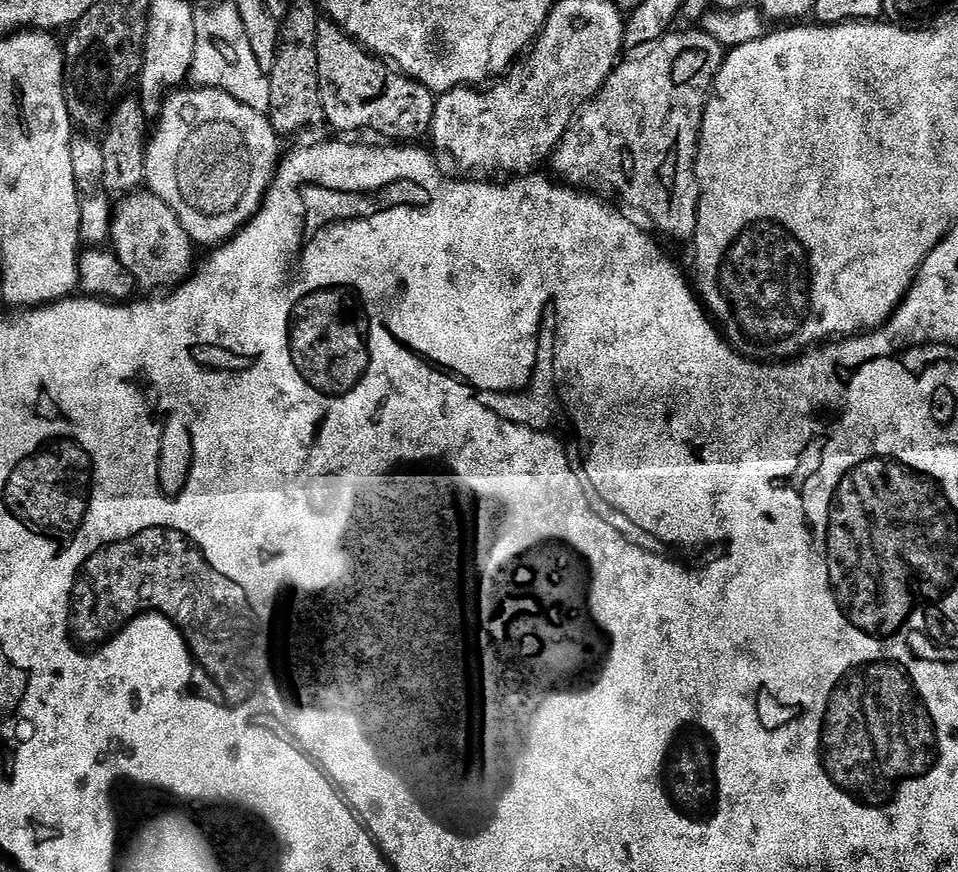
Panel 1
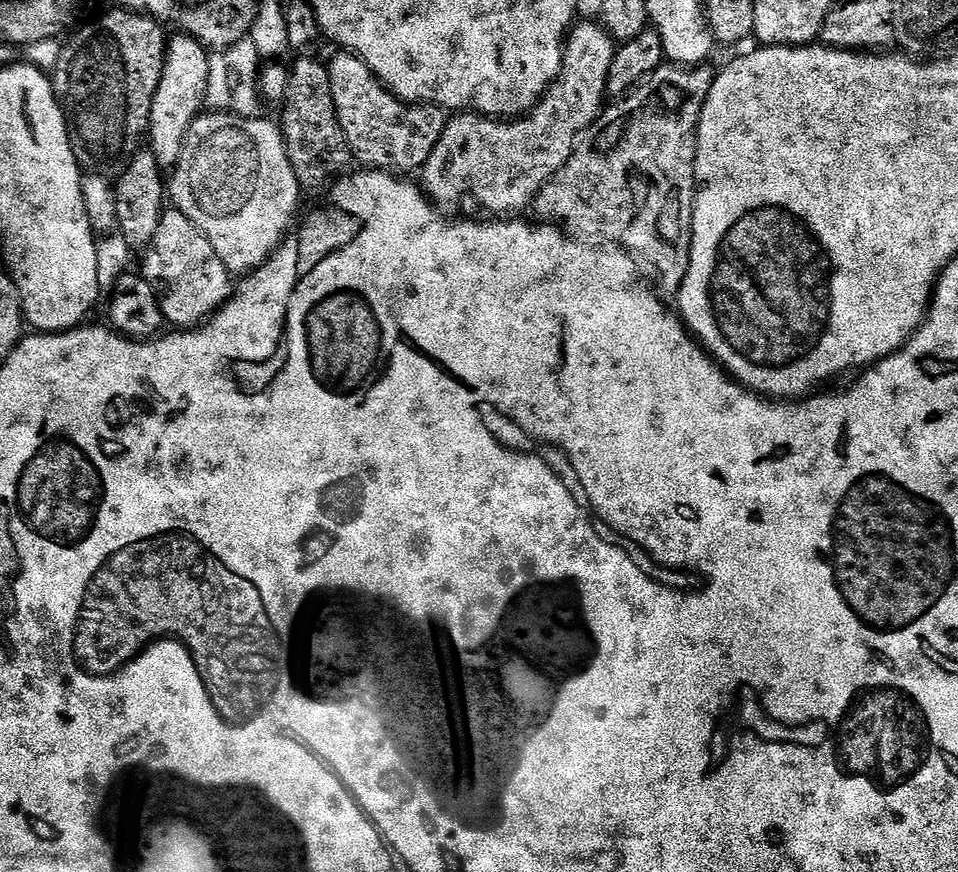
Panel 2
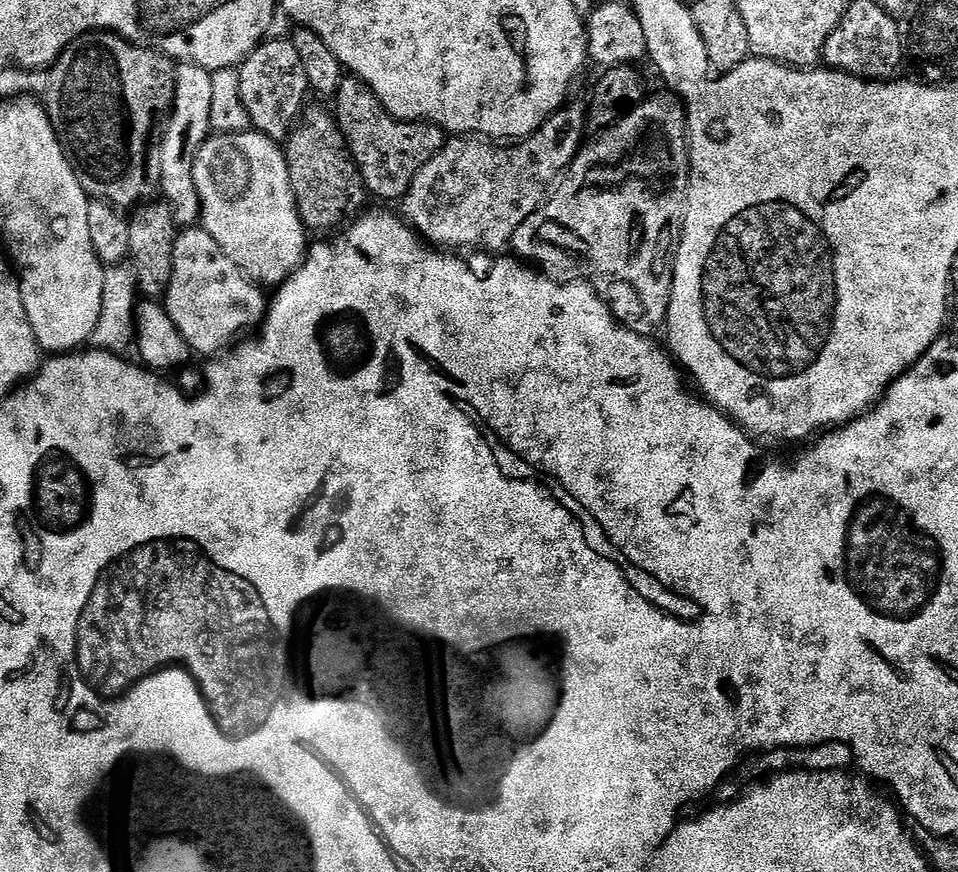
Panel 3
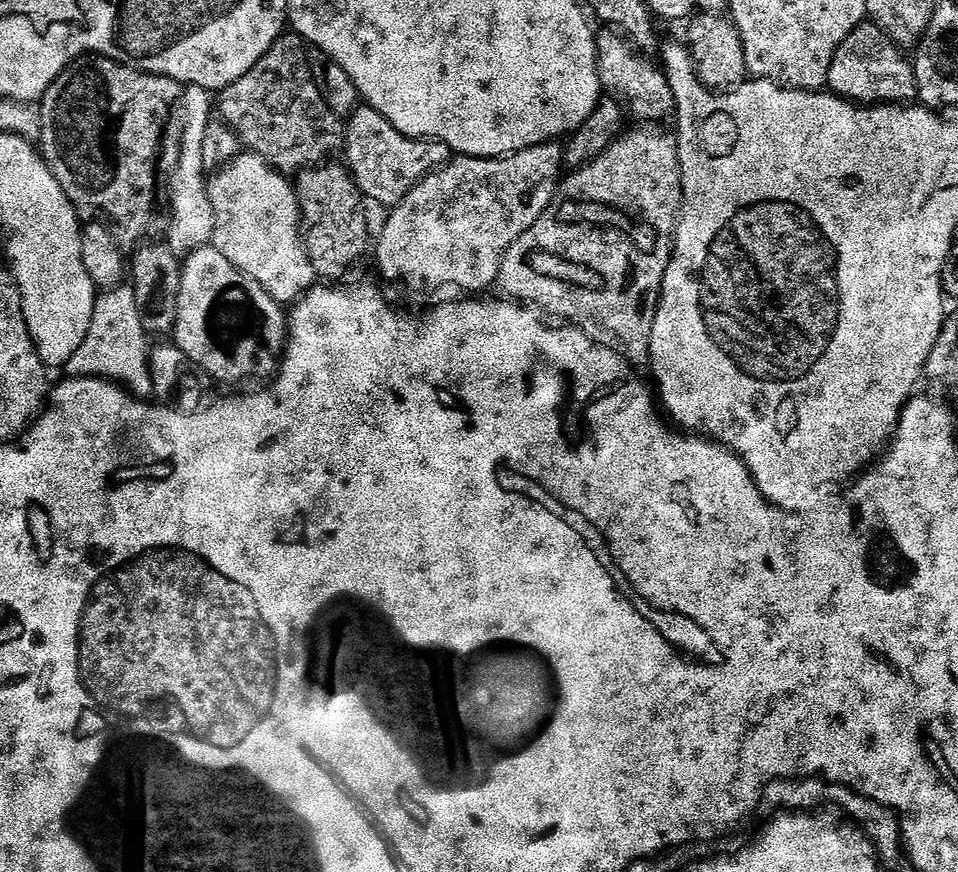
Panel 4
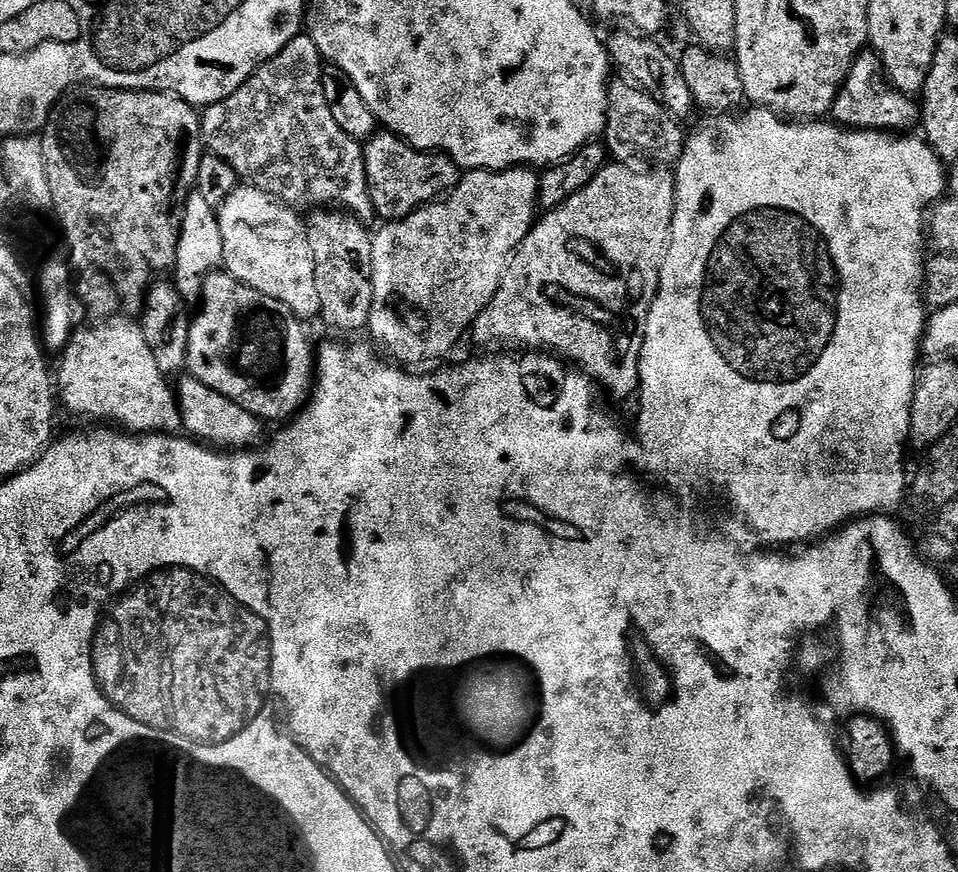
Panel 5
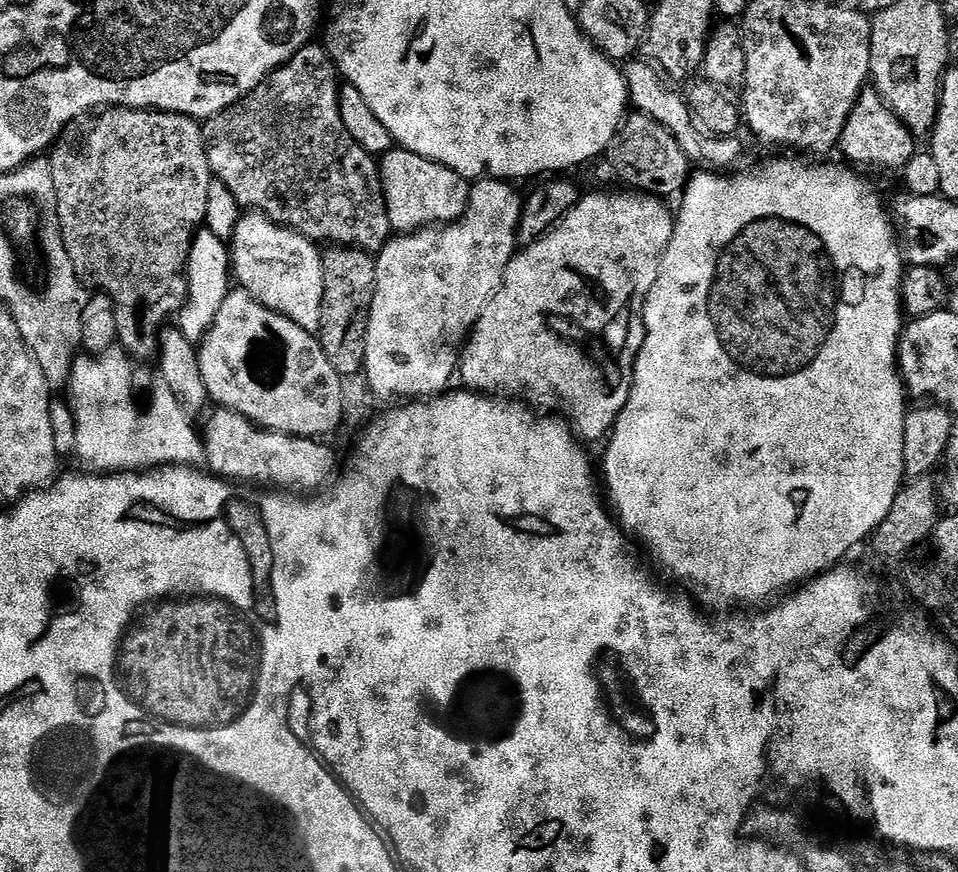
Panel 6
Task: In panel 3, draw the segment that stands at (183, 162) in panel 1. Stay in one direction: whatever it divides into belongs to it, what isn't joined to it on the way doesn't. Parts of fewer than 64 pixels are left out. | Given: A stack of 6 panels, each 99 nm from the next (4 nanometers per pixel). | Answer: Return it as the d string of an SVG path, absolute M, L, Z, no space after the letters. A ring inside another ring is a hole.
M249 130L231 134L212 134L194 158L194 186L200 199L199 223L205 232L222 246L222 254L234 266L261 285L279 286L304 263L306 229L296 209L294 190L290 186L288 157L277 141L261 132Z

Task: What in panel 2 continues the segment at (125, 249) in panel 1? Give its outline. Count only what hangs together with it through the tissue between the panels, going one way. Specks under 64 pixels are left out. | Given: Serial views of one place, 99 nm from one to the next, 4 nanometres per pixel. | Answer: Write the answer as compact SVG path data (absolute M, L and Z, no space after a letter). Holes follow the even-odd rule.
M175 206L165 211L151 244L143 249L142 256L144 280L150 282L156 291L158 306L173 329L192 330L205 323L234 291L233 277L222 258L218 258L214 246L210 246L198 226L194 226L194 222L190 222L190 218Z

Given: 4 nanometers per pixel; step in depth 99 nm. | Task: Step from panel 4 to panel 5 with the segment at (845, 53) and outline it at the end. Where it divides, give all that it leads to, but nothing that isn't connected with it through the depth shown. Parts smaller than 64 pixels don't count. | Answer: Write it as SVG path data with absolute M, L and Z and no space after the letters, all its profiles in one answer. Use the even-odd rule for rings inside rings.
M865 50L857 56L850 66L850 74L844 87L836 96L830 116L835 123L845 128L863 128L874 132L908 134L921 123L922 108L907 92L899 89L888 79L882 58L876 52Z

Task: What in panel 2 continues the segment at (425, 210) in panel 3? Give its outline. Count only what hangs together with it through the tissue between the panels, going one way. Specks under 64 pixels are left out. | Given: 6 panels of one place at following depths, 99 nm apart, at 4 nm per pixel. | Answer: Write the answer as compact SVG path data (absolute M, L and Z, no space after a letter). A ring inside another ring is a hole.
M580 23L566 37L556 81L523 118L493 118L466 111L449 119L422 169L422 188L433 204L448 210L463 196L472 195L488 211L485 213L512 218L523 213L520 211L566 166L572 149L605 107L606 78L618 47L599 23Z

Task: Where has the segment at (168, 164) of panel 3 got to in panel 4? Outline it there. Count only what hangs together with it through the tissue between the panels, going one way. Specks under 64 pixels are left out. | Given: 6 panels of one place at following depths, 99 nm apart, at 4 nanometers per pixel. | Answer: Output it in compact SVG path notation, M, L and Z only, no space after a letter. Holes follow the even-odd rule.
M187 85L184 89L182 142L178 154L178 166L174 166L174 174L172 175L170 215L166 221L168 248L181 258L190 255L199 248L209 247L216 229L214 206L210 202L210 190L208 189L209 177L204 171L204 163L202 162L202 146L206 139L206 126L210 126L213 118L213 93L202 86Z

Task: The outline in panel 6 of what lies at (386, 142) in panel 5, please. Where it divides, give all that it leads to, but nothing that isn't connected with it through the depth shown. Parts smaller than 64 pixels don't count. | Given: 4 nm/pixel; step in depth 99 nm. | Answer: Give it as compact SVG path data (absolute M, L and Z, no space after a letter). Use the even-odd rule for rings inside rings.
M396 146L379 157L380 177L393 233L411 234L429 226L443 226L468 209L469 181L454 170Z

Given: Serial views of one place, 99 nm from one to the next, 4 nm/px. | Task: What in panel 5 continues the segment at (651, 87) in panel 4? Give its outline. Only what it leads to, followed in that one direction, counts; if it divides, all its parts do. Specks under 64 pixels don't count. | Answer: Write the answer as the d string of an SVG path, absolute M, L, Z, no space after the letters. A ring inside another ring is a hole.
M613 79L608 86L608 124L602 136L609 153L620 162L657 160L660 166L675 165L684 153L685 129L680 129L679 122L656 101L659 99L651 91L619 79Z

